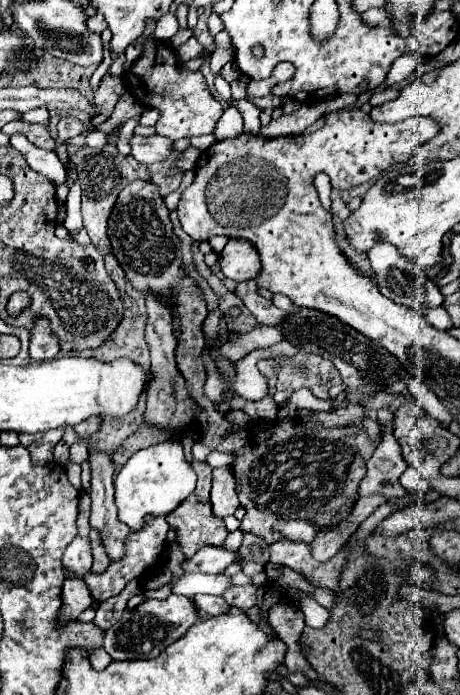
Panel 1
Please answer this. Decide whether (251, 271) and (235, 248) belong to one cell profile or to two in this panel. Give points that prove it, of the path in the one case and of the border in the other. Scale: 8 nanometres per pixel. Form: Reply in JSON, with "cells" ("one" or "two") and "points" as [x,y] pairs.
{"cells":"one","points":[[241,262]]}

